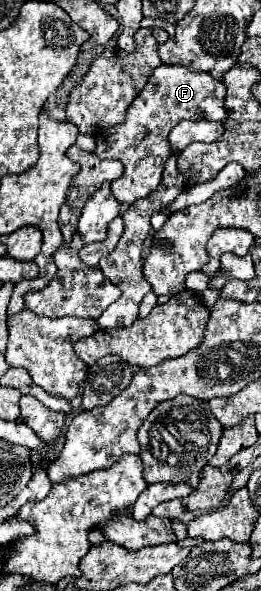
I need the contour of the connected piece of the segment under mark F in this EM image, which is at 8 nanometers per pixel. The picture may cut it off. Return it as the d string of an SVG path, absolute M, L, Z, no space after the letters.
M159 66L149 76L149 84L143 88L137 102L129 106L127 118L117 128L107 128L105 132L95 134L99 158L119 160L125 166L121 178L111 182L111 192L121 204L135 204L141 198L147 198L161 182L161 172L165 158L169 158L167 136L173 126L181 120L225 120L225 84L215 80L207 72L193 72L185 66Z

